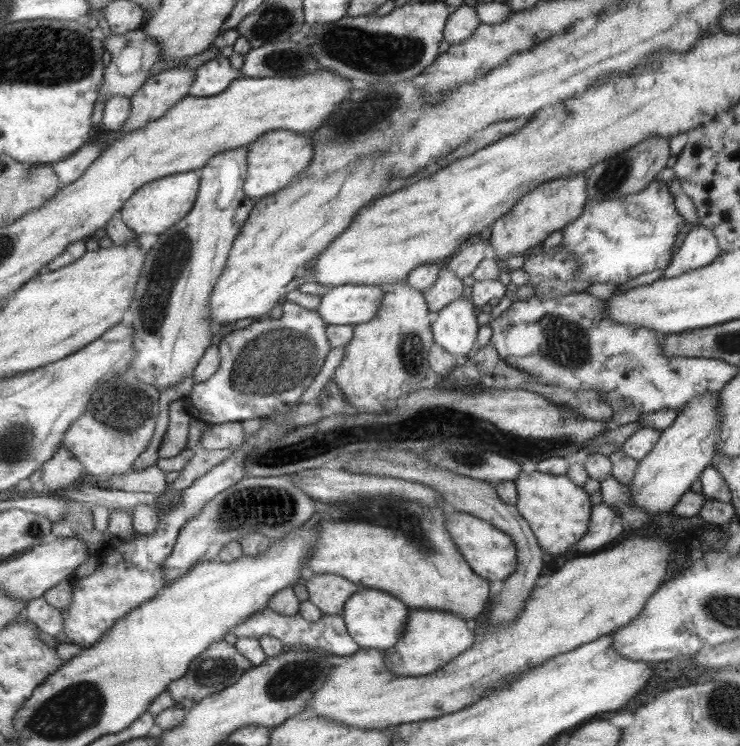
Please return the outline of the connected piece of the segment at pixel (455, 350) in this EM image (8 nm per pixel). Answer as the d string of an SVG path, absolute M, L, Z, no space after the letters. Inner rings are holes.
M462 296L435 314L437 319L432 323L432 330L436 343L444 350L459 357L475 350L480 326L474 307L470 299Z

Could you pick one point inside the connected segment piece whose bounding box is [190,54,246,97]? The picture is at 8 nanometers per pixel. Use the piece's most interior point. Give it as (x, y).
(214, 77)

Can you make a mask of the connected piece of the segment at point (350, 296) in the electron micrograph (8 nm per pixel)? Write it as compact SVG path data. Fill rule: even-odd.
M348 284L329 289L323 295L319 311L329 325L362 325L379 316L385 286Z

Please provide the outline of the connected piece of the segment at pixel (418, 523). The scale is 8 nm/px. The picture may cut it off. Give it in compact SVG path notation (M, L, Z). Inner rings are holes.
M372 496L362 501L324 503L318 501L318 515L310 519L320 529L320 542L304 566L307 577L312 574L339 574L363 587L380 589L403 600L412 609L444 610L470 621L487 610L490 581L472 571L468 561L446 530L445 516L449 511L439 507L424 507L420 502L394 496Z

